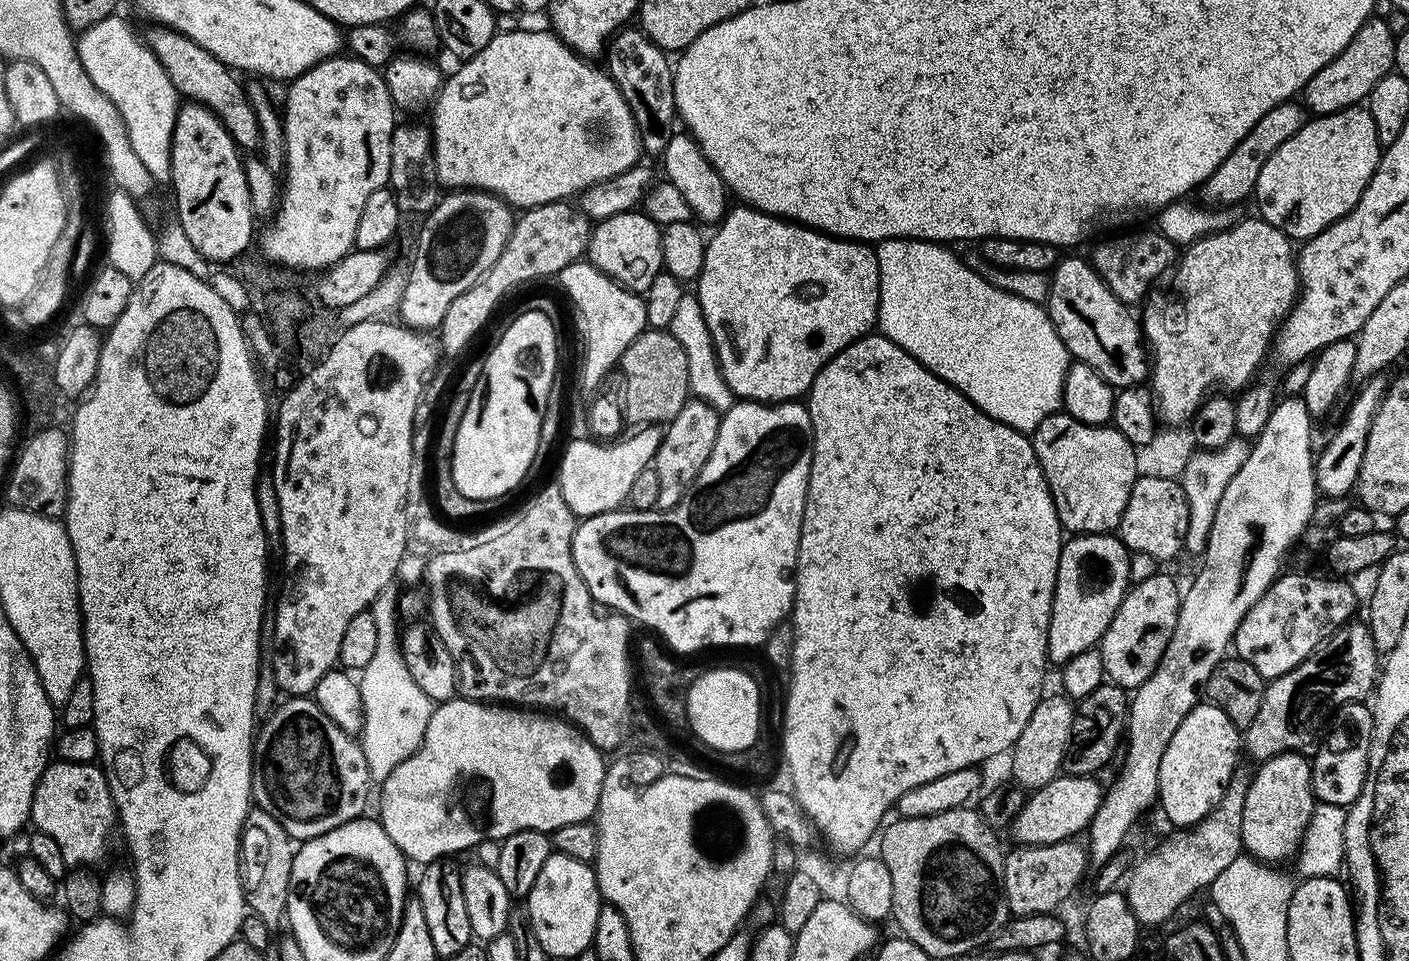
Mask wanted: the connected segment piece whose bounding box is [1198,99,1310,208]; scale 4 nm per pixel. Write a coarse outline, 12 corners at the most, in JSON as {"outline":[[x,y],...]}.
{"outline":[[1295,99],[1274,106],[1200,185],[1199,199],[1232,208],[1309,119]]}

